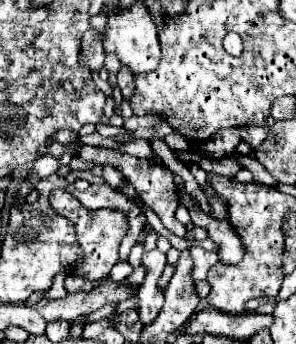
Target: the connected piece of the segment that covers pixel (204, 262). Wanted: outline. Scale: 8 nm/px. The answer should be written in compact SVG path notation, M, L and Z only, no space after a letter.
M193 245L189 249L193 249L193 261L195 261L195 269L191 273L192 279L205 280L210 268L219 263L219 257L215 253L209 253L209 251L197 247L197 245Z

